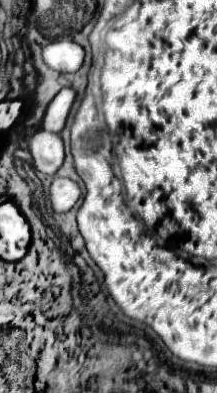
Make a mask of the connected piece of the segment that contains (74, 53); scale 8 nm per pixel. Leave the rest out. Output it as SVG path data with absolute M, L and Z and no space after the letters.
M69 39L51 41L43 47L45 65L59 73L75 73L83 65L83 59L85 59L85 51Z

